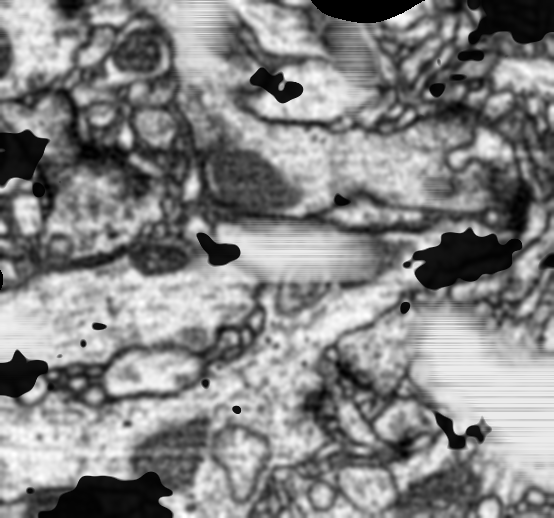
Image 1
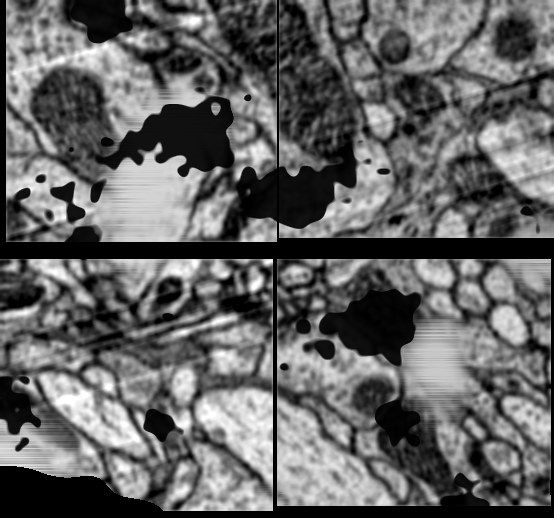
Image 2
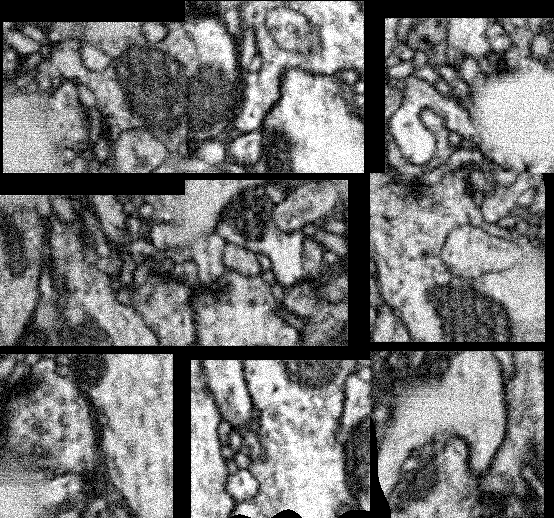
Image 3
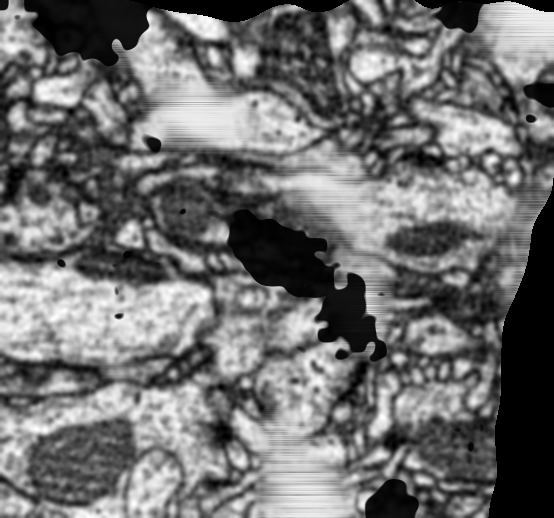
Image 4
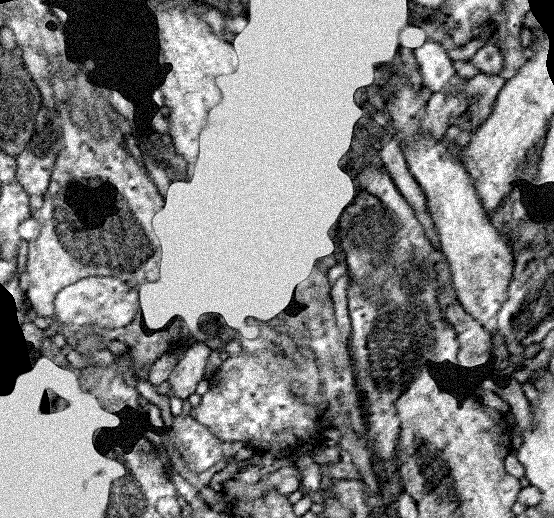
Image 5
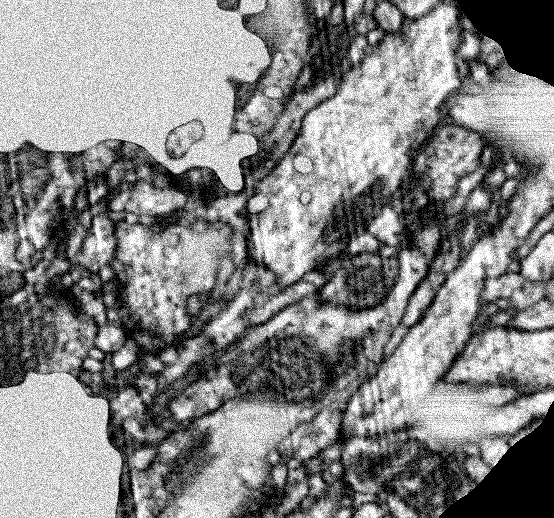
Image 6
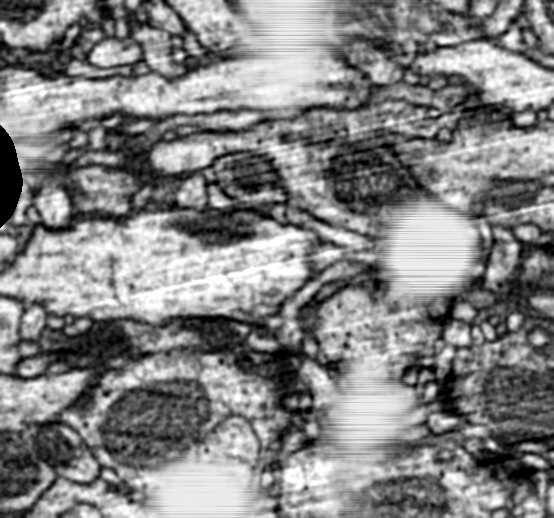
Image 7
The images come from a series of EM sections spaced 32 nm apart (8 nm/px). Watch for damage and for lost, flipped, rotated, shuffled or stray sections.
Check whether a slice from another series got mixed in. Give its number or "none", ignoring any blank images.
2

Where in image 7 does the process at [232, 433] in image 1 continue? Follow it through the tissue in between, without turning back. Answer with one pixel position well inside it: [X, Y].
[227, 455]

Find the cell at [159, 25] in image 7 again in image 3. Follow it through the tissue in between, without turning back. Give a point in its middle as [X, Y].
[248, 221]

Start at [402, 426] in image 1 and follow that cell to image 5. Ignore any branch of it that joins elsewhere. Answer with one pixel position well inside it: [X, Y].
[201, 447]

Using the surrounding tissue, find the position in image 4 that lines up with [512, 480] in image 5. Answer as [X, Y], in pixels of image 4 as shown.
[468, 170]

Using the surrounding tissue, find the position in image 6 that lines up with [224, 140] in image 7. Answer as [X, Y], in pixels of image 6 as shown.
[408, 284]

